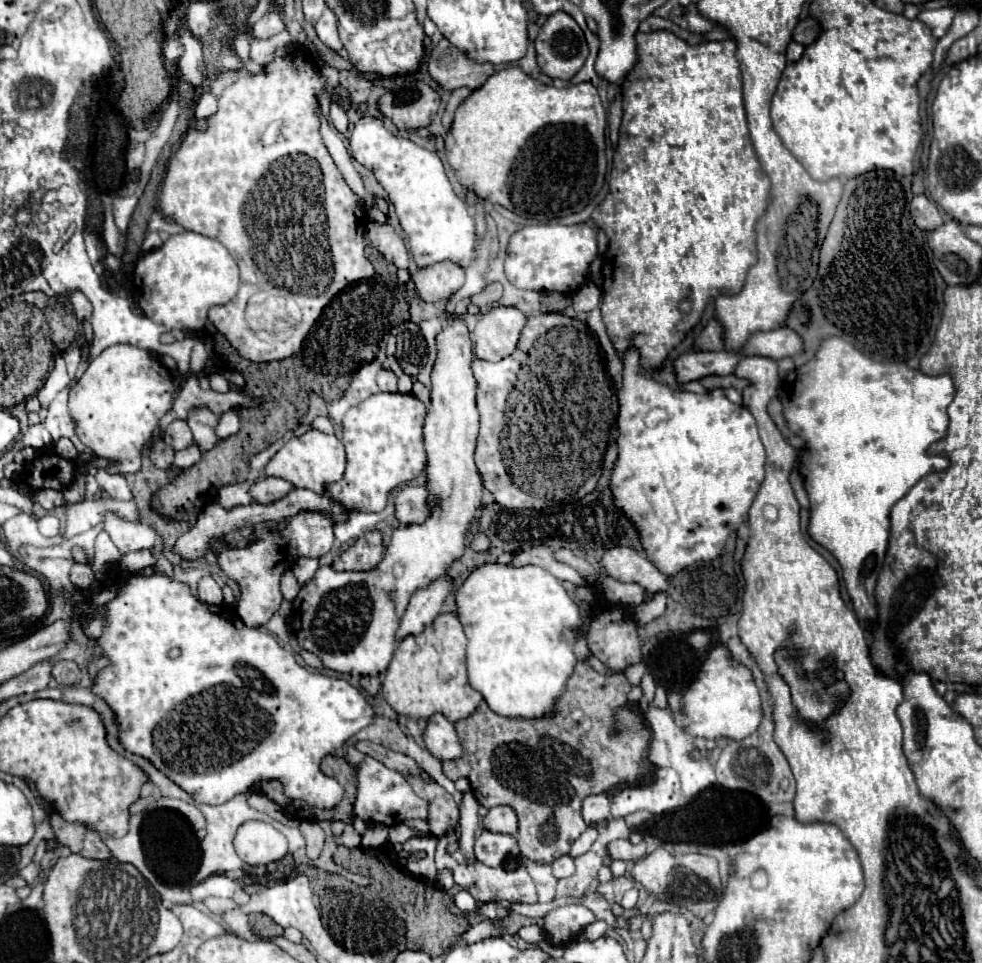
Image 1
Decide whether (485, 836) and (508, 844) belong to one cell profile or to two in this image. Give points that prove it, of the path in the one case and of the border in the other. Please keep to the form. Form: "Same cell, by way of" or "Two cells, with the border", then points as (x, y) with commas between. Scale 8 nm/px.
Same cell, by way of (501, 841)

